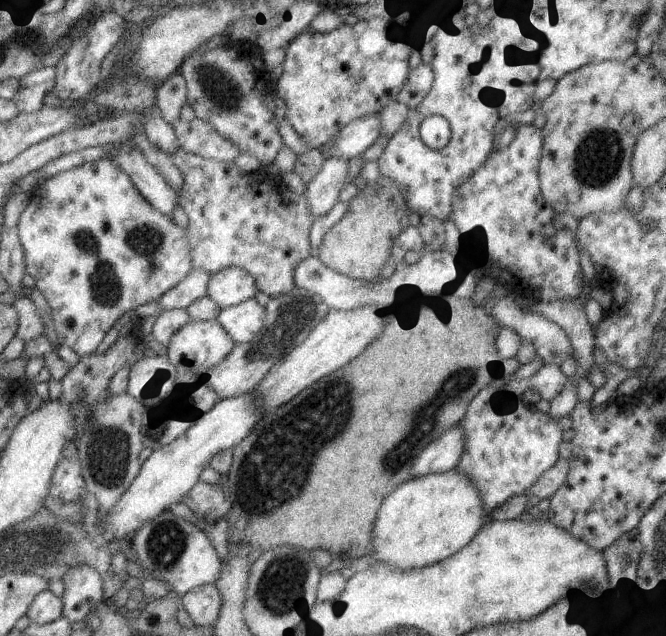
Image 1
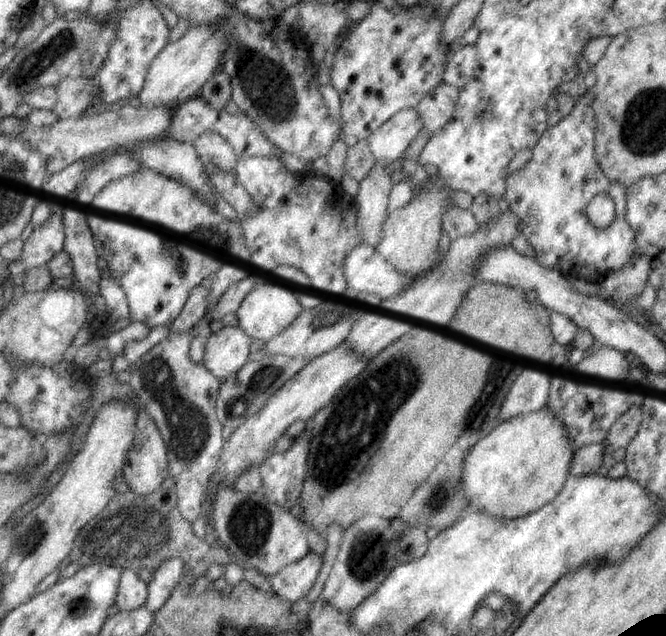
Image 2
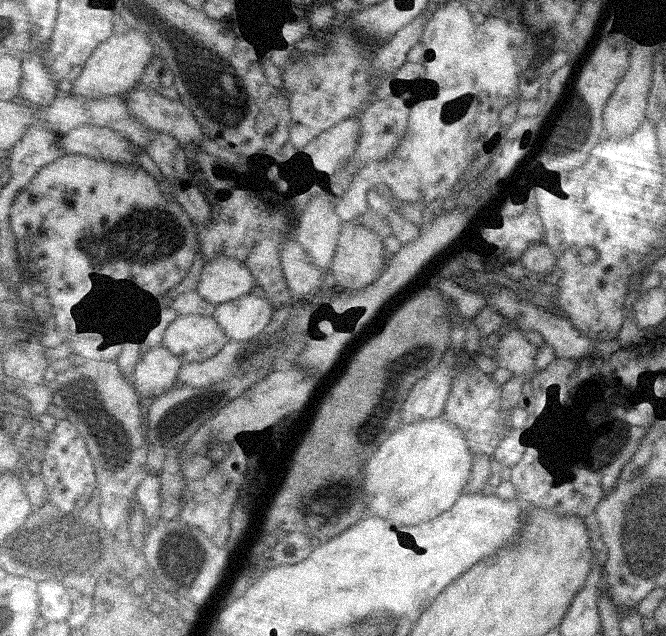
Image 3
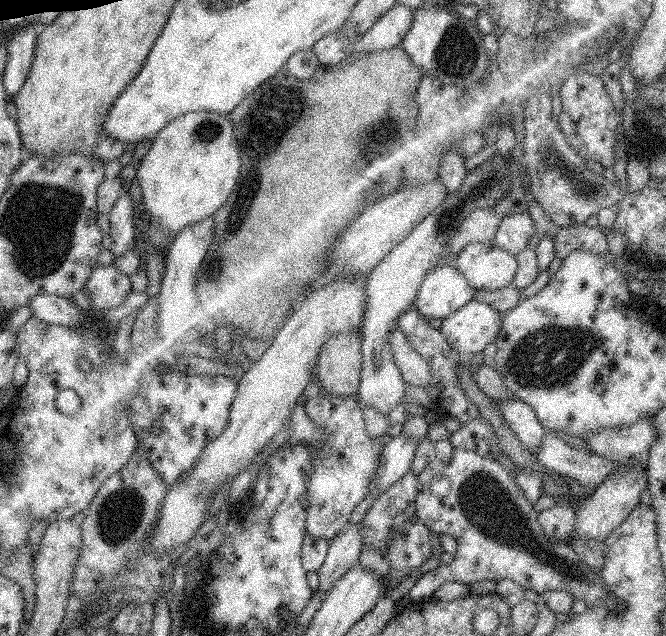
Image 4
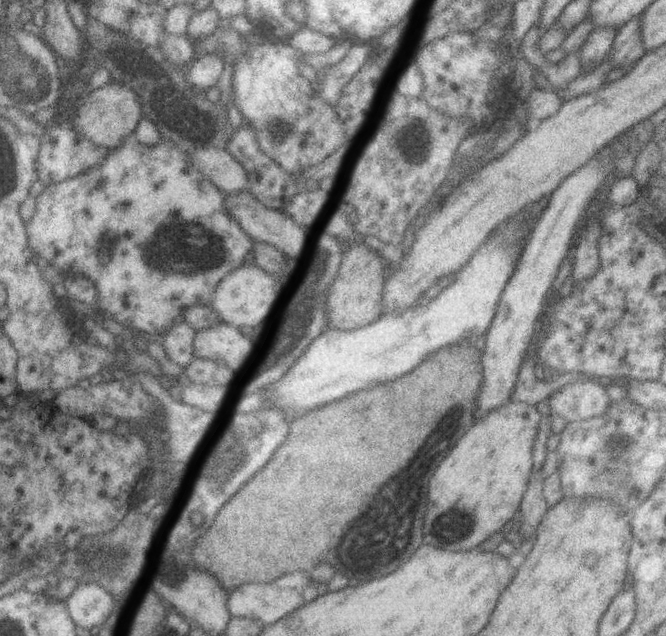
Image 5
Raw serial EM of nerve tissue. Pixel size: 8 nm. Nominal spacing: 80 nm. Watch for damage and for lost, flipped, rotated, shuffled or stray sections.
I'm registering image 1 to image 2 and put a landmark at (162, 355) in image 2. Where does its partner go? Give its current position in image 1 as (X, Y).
(89, 376)

